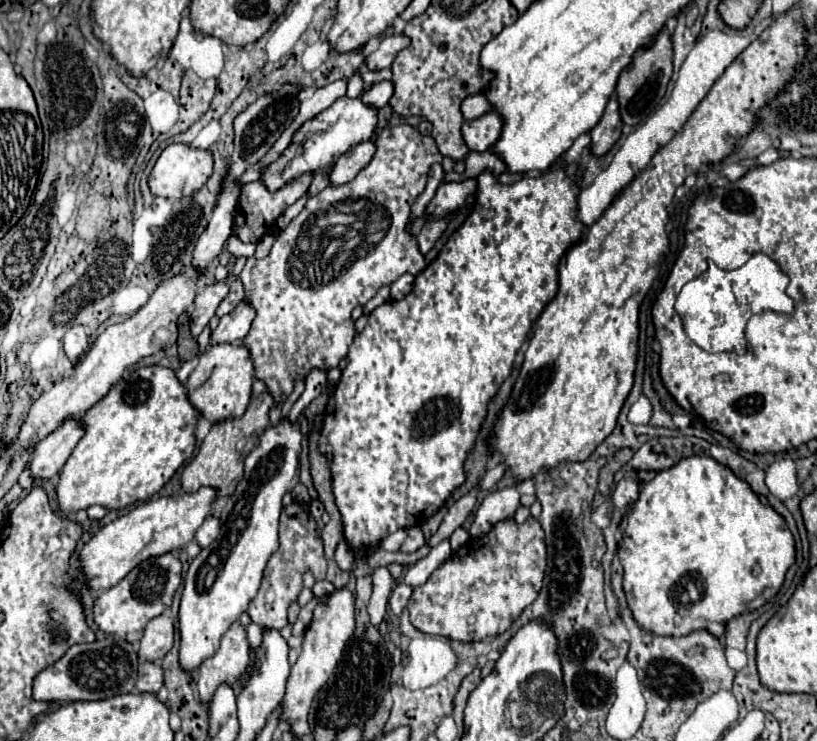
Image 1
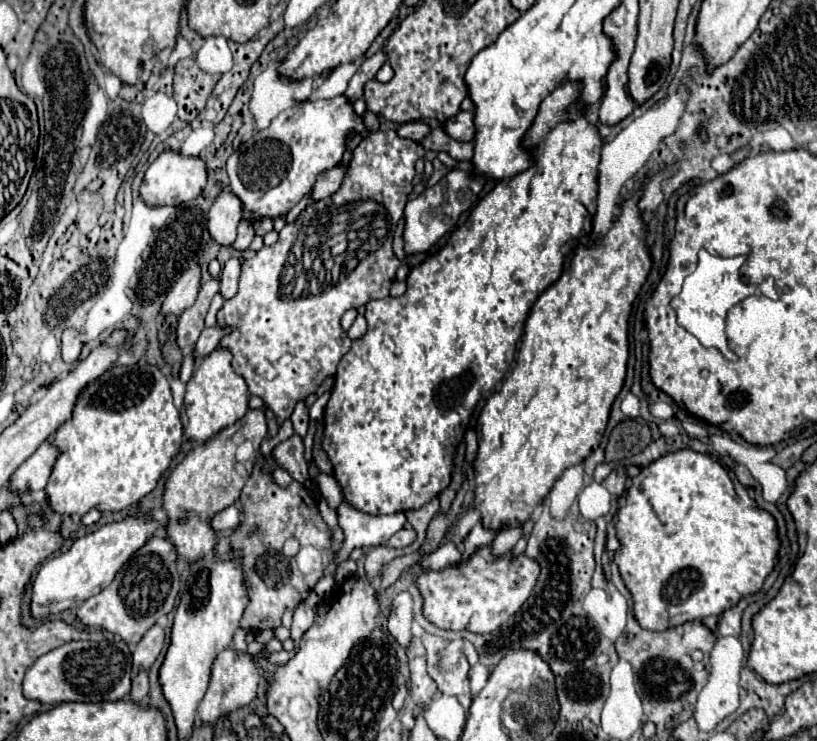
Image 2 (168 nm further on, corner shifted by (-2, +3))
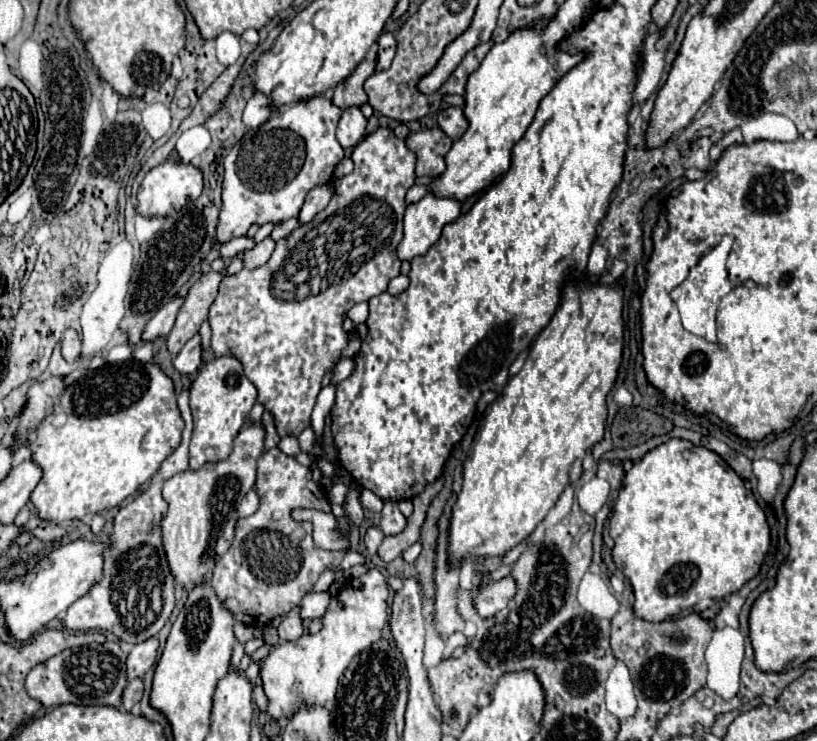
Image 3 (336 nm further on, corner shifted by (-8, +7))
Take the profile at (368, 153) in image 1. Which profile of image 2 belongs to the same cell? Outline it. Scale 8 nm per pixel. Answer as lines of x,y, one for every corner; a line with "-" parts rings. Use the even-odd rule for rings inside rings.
336,166
336,168
328,170
328,172
322,172
316,178
316,184
312,186
310,200
312,202
318,202
318,200
324,200
324,198
332,196
340,188
344,174
346,174
346,166

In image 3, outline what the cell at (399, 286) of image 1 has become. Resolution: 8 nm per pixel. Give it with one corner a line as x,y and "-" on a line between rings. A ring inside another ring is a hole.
400,274
400,276
396,276
396,278
388,284
388,294
394,294
394,296
396,296
396,294
402,294
406,288
408,288
408,276
402,276
402,274

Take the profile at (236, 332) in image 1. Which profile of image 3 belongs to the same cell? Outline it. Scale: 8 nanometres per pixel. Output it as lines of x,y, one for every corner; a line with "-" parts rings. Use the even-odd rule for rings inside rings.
196,334
186,342
182,352
174,358
174,368
180,374
194,374
202,366
202,338

